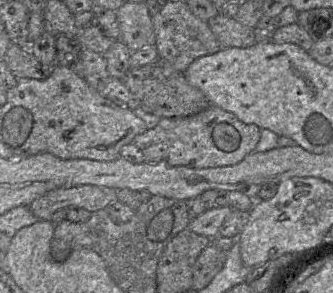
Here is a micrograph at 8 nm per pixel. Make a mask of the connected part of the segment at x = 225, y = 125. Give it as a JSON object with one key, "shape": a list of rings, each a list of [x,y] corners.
{"shape":[[[210,105],[191,116],[160,118],[154,128],[136,136],[133,143],[148,163],[165,162],[171,166],[214,168],[239,163],[255,152],[259,140],[260,128],[256,124],[244,123],[232,112]]]}

